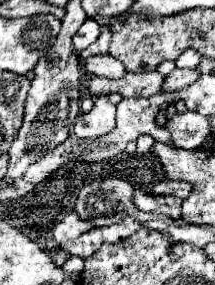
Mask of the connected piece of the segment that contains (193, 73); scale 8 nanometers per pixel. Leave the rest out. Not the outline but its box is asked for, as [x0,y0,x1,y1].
[163,69,199,91]

